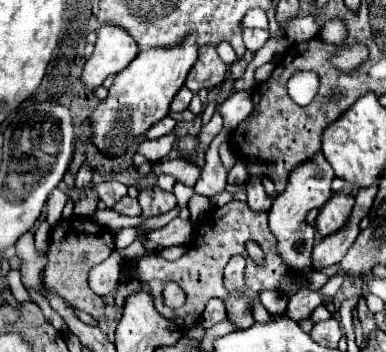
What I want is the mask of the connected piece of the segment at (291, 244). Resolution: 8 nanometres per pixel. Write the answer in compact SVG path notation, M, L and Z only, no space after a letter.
M321 152L313 154L309 160L295 166L295 170L287 178L285 192L281 192L275 198L275 202L269 210L269 228L271 228L273 236L277 238L281 256L285 258L285 262L289 262L289 266L293 266L293 270L297 270L297 274L303 274L305 270L309 270L313 242L315 242L315 228L311 228L305 222L305 216L309 210L323 206L333 196L333 192L331 192L333 178L335 178L333 168L325 160L325 156Z

